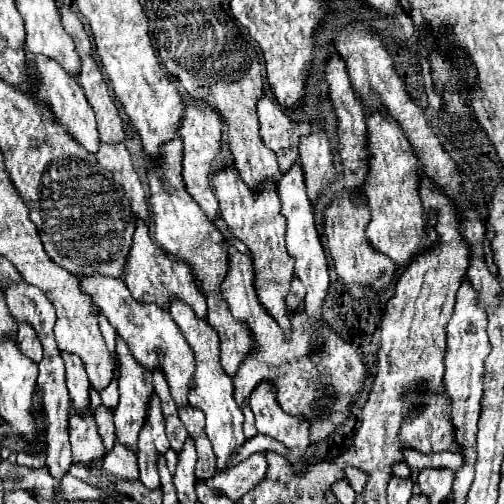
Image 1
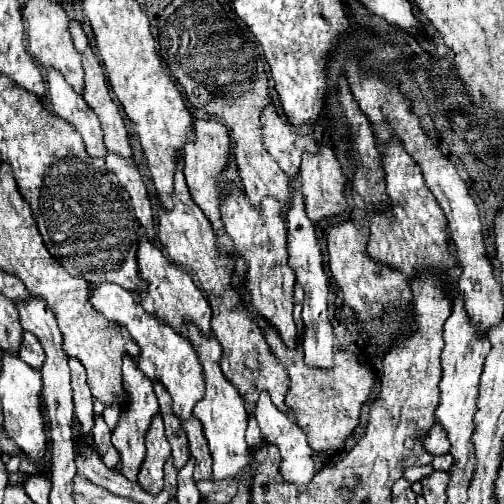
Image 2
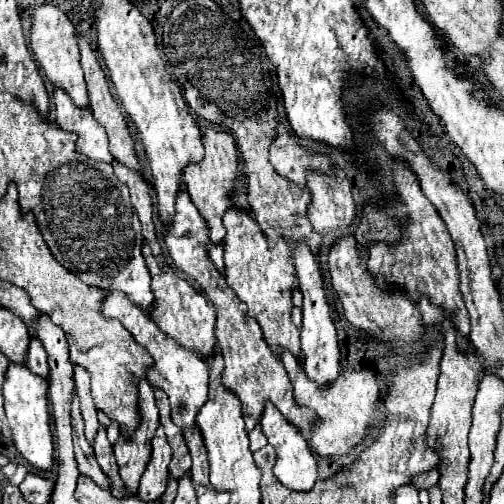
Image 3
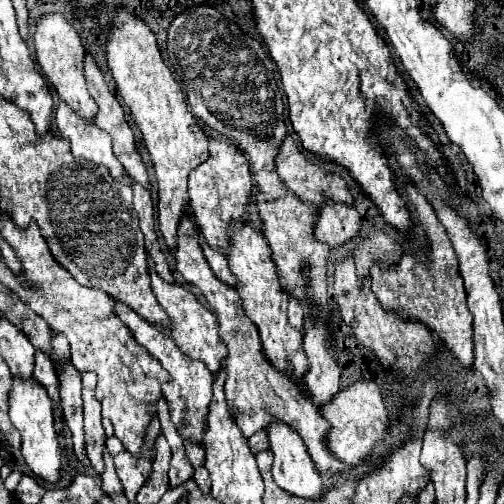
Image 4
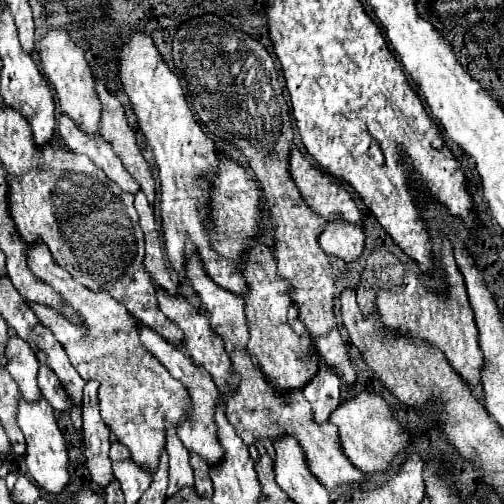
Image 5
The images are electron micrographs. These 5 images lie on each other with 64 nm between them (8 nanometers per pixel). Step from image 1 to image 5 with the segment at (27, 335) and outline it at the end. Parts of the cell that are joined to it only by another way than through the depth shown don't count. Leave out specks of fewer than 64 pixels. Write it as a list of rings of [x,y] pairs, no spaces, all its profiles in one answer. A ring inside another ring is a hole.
[[[40,366],[38,370],[38,384],[42,390],[42,396],[50,402],[50,406],[58,412],[70,412],[70,408],[74,406],[74,402],[70,400],[68,392],[64,390],[62,382],[56,378],[56,374],[52,370],[48,370],[48,366]]]

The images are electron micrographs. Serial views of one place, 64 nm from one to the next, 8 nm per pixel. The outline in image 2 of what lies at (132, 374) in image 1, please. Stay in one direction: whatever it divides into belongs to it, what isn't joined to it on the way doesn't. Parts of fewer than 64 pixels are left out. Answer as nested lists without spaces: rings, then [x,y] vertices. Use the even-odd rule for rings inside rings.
[[[124,360],[124,388],[128,388],[128,394],[130,394],[128,412],[120,414],[118,428],[112,434],[112,444],[120,452],[120,474],[126,476],[128,480],[136,480],[140,472],[140,464],[144,462],[144,454],[146,454],[144,436],[150,428],[152,418],[158,414],[158,400],[152,390],[152,382],[132,364],[132,360]]]

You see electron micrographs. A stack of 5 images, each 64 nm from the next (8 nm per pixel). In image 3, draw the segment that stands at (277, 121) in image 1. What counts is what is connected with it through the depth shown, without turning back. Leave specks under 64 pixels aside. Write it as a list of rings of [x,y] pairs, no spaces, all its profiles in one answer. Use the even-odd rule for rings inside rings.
[[[278,124],[276,140],[270,146],[270,162],[280,176],[304,190],[308,172],[332,172],[330,160],[324,154],[298,146],[298,136],[286,124]]]

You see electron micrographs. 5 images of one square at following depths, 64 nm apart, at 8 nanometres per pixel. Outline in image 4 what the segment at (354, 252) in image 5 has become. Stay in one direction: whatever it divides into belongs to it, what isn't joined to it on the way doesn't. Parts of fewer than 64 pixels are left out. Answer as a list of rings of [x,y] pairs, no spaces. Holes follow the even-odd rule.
[[[324,204],[324,208],[318,208],[318,214],[320,216],[314,228],[318,242],[332,248],[344,248],[350,240],[360,236],[360,216],[354,206]]]

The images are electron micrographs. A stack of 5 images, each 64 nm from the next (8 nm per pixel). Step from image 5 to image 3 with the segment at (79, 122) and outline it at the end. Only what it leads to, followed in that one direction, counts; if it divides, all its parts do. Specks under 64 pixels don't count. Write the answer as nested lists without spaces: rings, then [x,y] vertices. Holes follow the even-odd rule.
[[[40,6],[32,12],[32,30],[30,30],[30,48],[34,52],[36,62],[42,66],[48,80],[64,90],[78,108],[90,108],[86,82],[80,68],[80,50],[74,38],[74,24],[66,18],[66,14],[56,6]]]

